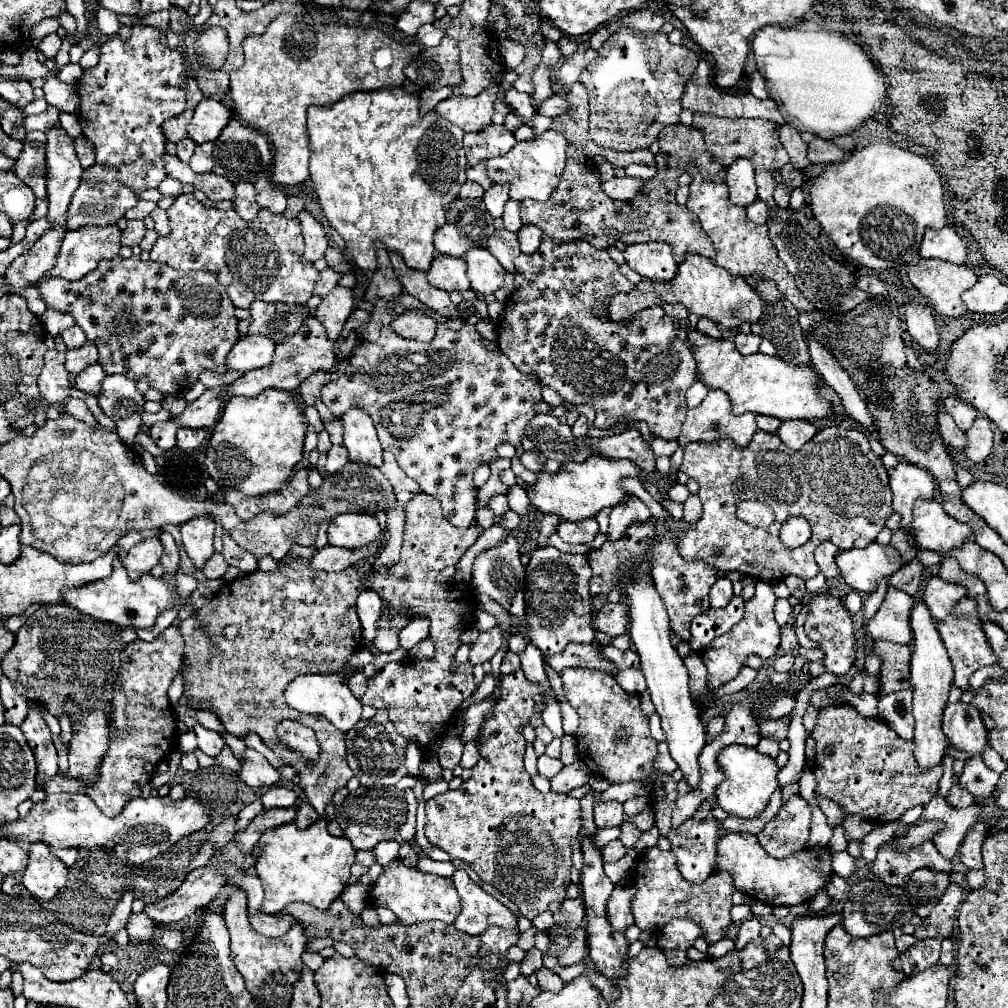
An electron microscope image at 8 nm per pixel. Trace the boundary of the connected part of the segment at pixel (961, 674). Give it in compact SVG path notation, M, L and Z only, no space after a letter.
M963 597L961 601L957 601L955 613L951 613L951 617L945 617L945 621L937 621L937 631L941 633L941 639L943 639L943 645L949 653L949 659L951 659L951 665L953 665L953 685L959 687L959 689L967 689L969 687L969 677L979 669L979 667L985 667L985 665L995 665L997 663L997 655L991 651L987 639L985 639L985 633L981 629L981 619L977 617L977 603L969 597Z

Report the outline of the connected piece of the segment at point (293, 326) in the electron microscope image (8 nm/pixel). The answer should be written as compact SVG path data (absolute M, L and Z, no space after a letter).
M253 301L249 335L265 335L275 343L291 337L301 327L309 309L303 305L269 305L265 301Z

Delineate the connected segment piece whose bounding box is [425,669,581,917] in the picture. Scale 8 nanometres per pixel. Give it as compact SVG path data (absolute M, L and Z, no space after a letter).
M521 669L515 671L515 673L503 675L503 679L501 679L501 697L499 697L499 701L493 705L493 709L485 715L485 721L483 721L483 725L481 725L481 729L479 729L477 749L479 749L479 753L481 753L481 759L479 759L479 763L473 767L471 779L465 781L465 783L461 783L461 787L459 787L457 791L447 791L447 793L443 793L443 795L437 795L437 797L429 799L427 805L425 805L425 813L427 813L427 819L425 819L425 837L429 839L429 843L435 845L435 847L439 847L439 849L443 849L443 851L447 851L451 857L457 857L457 859L465 861L485 883L491 883L491 885L497 887L503 895L507 895L507 897L519 907L521 915L525 915L525 917L537 917L539 913L547 911L547 905L549 905L551 901L563 901L563 899L565 899L565 887L571 883L571 879L569 879L569 869L571 869L571 865L573 865L573 861L571 861L571 841L573 841L573 839L579 839L579 829L581 829L581 807L579 807L579 801L573 799L573 797L569 797L569 795L561 795L561 793L553 793L553 791L547 793L547 795L539 793L539 791L533 787L533 783L531 783L527 771L523 769L523 755L525 755L527 741L525 741L525 737L523 737L523 733L521 733L521 727L527 725L529 719L531 719L535 713L543 713L543 709L545 709L545 699L547 699L547 697L553 697L555 701L559 701L553 689L551 689L549 693L543 693L541 687L539 687L537 683L531 683L531 681L523 675Z

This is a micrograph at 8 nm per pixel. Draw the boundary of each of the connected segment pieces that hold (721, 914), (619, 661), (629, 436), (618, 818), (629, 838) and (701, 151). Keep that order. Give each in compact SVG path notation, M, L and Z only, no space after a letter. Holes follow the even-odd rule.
M651 847L645 855L645 865L637 871L637 897L633 899L633 917L637 921L639 929L647 929L653 933L659 933L671 919L685 917L701 925L705 931L705 941L715 943L725 937L725 929L731 921L731 893L733 893L733 881L729 873L717 871L701 885L693 885L681 877L675 865L675 857L671 851L661 851L657 847Z
M605 645L605 647L601 647L601 653L605 655L605 657L609 657L619 669L629 669L629 667L635 667L635 669L639 669L639 657L637 657L637 653L635 651L619 651L619 649L615 649L615 647L611 647L611 645Z
M629 429L621 435L605 437L605 439L591 439L591 449L605 457L629 459L643 471L655 471L655 455L653 449L645 443L637 429Z
M597 801L595 803L595 825L617 827L623 823L623 805L619 801Z
M625 821L623 825L621 825L621 841L627 845L627 847L633 847L635 843L637 843L637 839L639 839L639 835L641 835L641 831L633 825L633 823L629 823L629 821Z
M581 83L573 85L563 85L557 93L569 103L569 109L561 117L553 117L551 129L557 133L565 135L567 140L565 173L557 185L557 191L553 191L553 197L545 203L537 201L521 201L521 219L523 223L533 223L537 225L543 233L549 233L557 245L565 241L575 241L581 239L583 235L611 235L617 241L623 243L645 243L645 241L663 241L669 243L675 255L675 261L683 261L687 253L699 253L709 259L715 257L715 247L711 237L701 229L697 217L683 205L677 205L675 201L675 191L679 187L677 179L687 171L689 165L697 165L703 173L703 177L709 177L711 167L721 167L707 151L703 143L703 133L697 131L695 127L689 125L667 125L659 133L659 153L653 155L649 149L639 149L639 151L613 151L613 149L603 149L594 143L589 136L589 103L587 103L587 91ZM594 155L603 155L613 167L627 167L631 163L643 163L643 165L653 165L657 161L657 175L649 179L637 197L627 201L621 211L615 209L613 201L605 197L601 185L599 185L599 175L596 173Z

